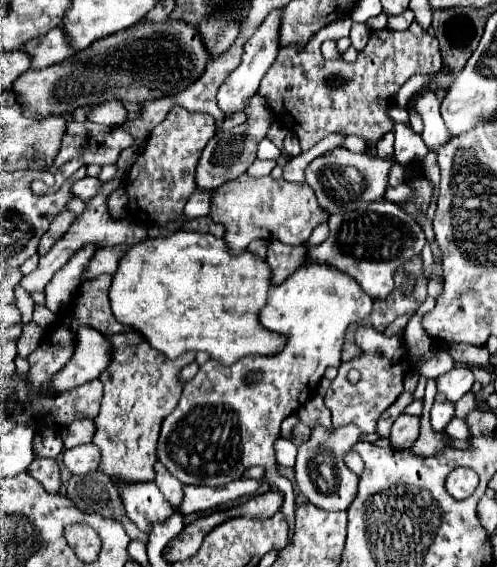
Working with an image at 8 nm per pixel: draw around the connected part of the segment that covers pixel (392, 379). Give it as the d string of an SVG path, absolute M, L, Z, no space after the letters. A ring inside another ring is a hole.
M375 354L377 360L365 360L365 358L353 358L349 362L343 362L339 366L339 374L331 388L325 394L325 406L333 414L333 426L345 426L345 424L357 424L363 434L377 432L377 420L379 416L397 400L397 396L403 392L403 376L399 374L399 356L391 354ZM349 368L355 368L361 372L359 382L351 384L347 380Z

